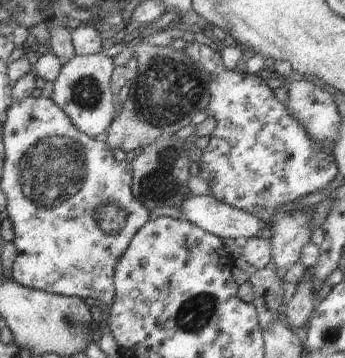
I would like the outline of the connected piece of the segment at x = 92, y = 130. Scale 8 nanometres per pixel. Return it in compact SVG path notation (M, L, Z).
M103 54L95 55L74 55L67 63L63 63L57 78L53 82L53 92L51 92L50 100L57 104L59 109L70 118L71 124L75 128L81 130L86 136L93 137L95 140L101 140L105 135L109 124L116 118L113 110L115 105L115 97L110 92L110 77L114 70L112 58Z

